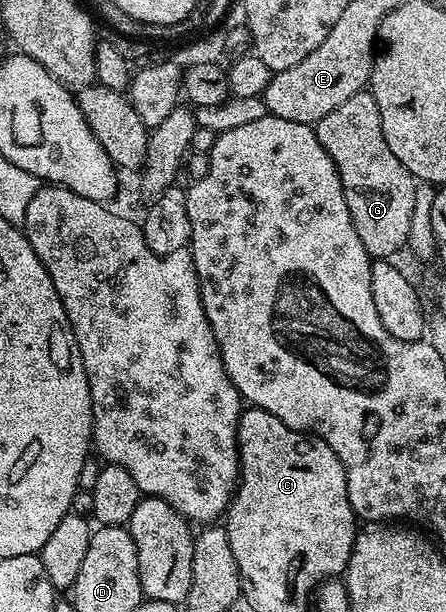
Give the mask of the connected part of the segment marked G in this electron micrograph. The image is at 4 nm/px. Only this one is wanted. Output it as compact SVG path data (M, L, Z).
M370 91L353 94L353 98L349 98L349 102L341 102L337 110L329 110L329 114L325 114L325 118L314 125L314 130L339 172L345 202L353 218L357 238L361 238L361 246L365 246L373 258L391 258L394 252L404 251L407 248L409 226L413 222L413 198L417 181L409 174L409 170L405 170L405 166L401 166L401 162L397 162L397 154L389 150L389 142L385 142L385 134L381 130L381 110Z

